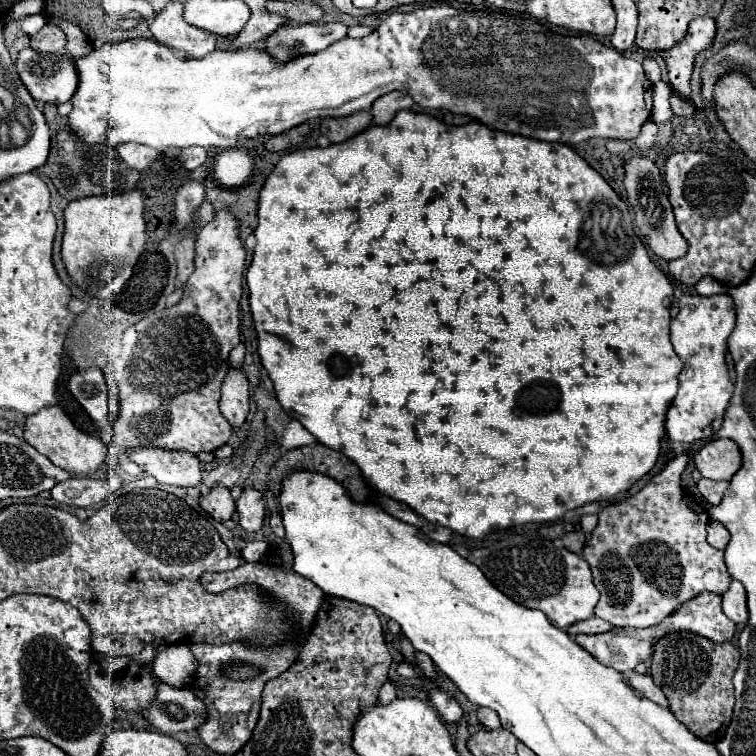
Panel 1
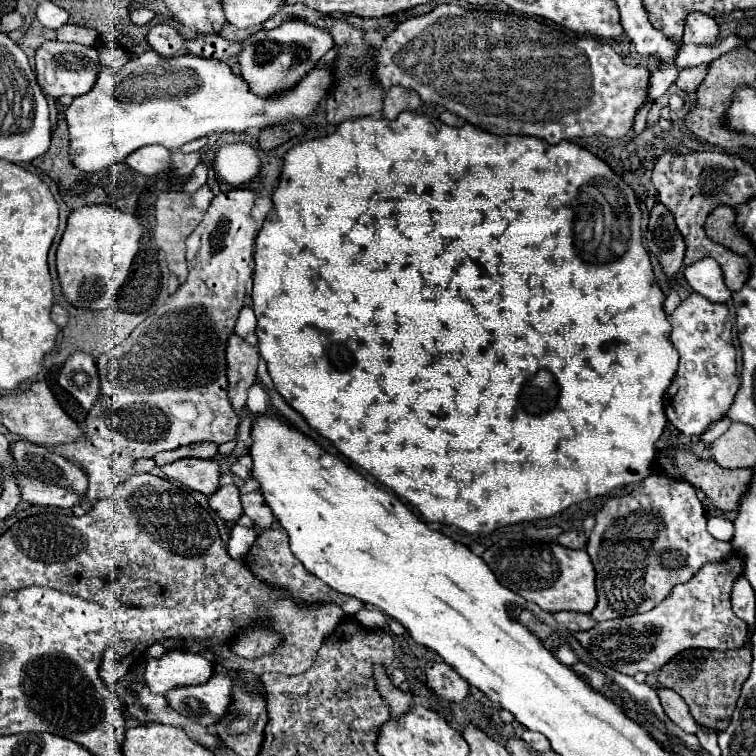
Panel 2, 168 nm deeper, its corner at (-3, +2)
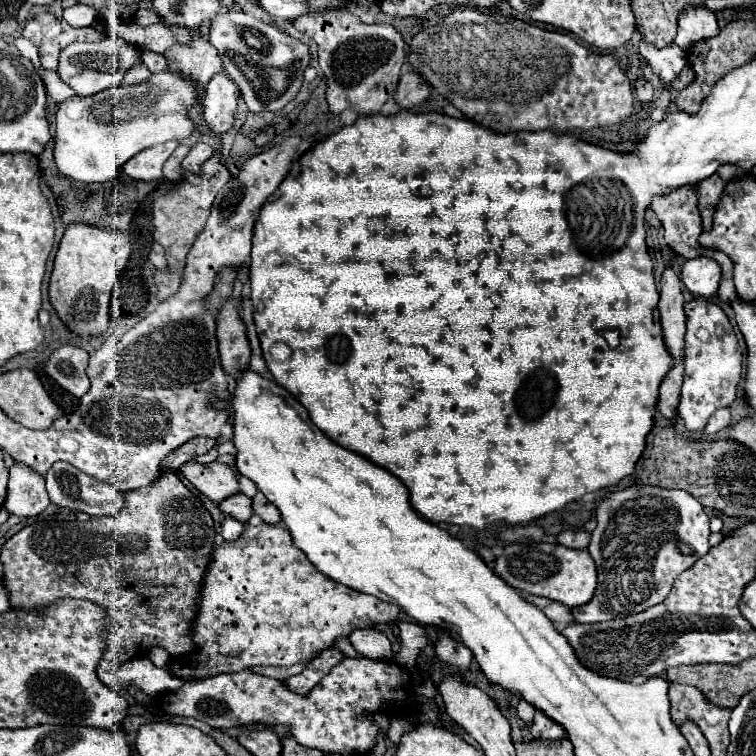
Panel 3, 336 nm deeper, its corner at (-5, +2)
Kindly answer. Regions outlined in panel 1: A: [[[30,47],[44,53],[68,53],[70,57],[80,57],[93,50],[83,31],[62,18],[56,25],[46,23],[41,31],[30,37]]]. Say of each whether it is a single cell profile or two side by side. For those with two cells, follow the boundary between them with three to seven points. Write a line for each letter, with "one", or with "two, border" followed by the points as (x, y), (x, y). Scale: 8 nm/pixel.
A: two, border (55, 25), (64, 33), (66, 52)

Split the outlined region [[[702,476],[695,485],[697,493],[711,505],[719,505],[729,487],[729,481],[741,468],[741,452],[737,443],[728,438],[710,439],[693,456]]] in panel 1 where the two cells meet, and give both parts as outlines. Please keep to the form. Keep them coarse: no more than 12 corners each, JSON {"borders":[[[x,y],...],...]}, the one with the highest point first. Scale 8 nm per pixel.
{"borders":[[[711,438],[693,460],[702,478],[730,481],[742,463],[737,443]],[[700,478],[697,494],[709,504],[719,505],[729,481]]]}

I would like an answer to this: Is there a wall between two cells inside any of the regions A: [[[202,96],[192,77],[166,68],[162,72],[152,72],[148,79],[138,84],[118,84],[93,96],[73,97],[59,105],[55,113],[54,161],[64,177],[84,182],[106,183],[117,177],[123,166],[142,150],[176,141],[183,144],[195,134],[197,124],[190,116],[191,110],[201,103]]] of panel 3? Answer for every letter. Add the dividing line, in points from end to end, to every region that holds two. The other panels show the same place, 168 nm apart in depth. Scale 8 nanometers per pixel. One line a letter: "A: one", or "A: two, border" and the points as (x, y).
A: one

